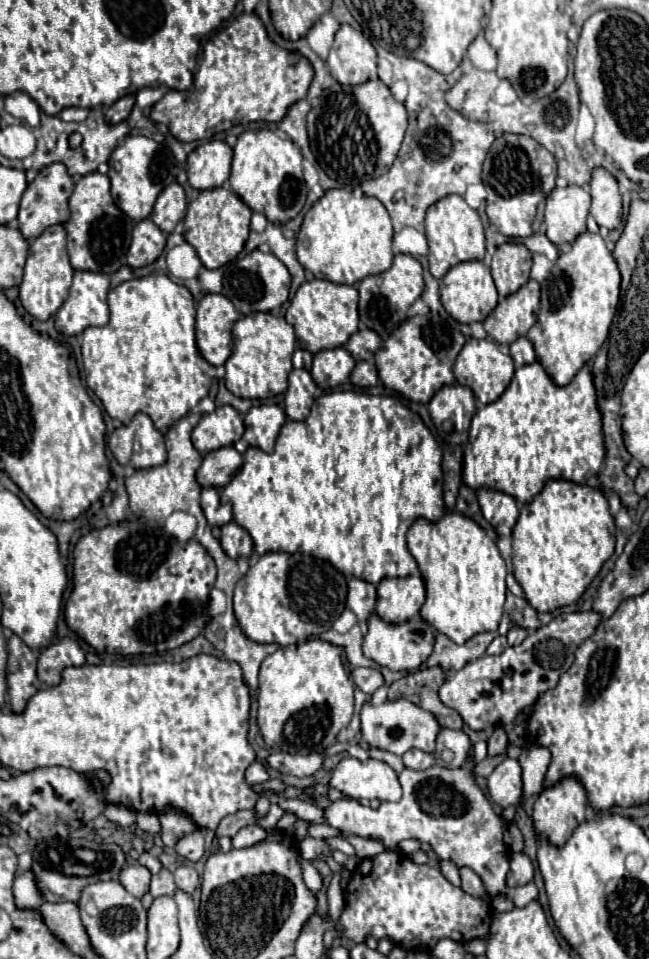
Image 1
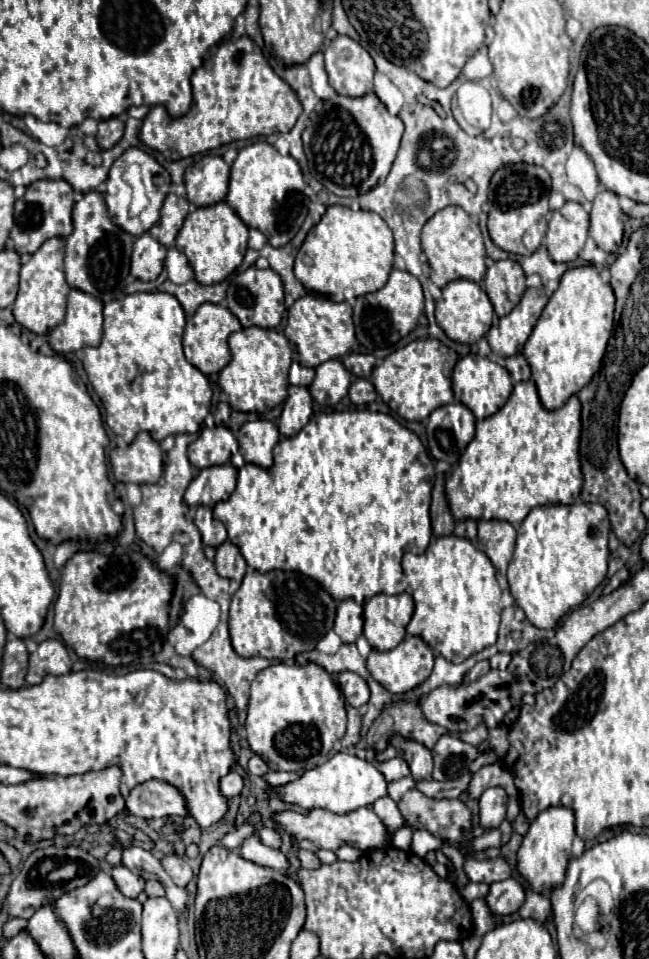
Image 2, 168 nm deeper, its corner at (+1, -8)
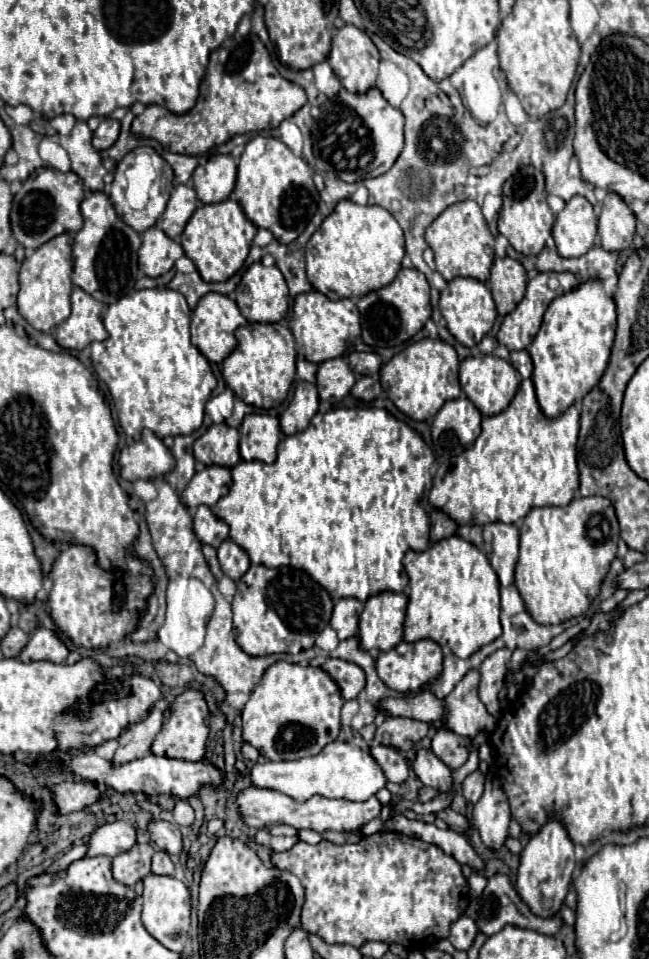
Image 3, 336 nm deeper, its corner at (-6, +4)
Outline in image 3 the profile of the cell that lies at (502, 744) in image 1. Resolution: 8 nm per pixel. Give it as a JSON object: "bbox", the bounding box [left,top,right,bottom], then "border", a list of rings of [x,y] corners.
{"bbox":[461,769,485,803],"border":[[[479,769],[465,777],[461,789],[463,789],[463,795],[469,803],[477,803],[479,797],[483,795],[483,781],[485,781],[485,775]]]}

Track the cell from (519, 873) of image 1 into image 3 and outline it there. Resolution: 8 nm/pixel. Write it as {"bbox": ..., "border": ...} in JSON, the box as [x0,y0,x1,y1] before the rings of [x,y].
{"bbox":[465,873,563,937],"border":[[[501,873],[489,877],[487,887],[483,889],[481,897],[471,899],[471,903],[469,903],[467,909],[465,909],[465,915],[471,917],[471,919],[475,919],[477,929],[479,929],[481,933],[485,933],[487,937],[495,935],[495,933],[501,931],[505,925],[515,925],[515,927],[523,927],[523,929],[533,929],[533,931],[537,931],[537,933],[543,935],[555,935],[557,931],[563,927],[563,919],[561,919],[559,915],[557,915],[557,917],[551,917],[551,919],[539,919],[539,917],[535,917],[535,915],[527,909],[527,905],[519,899],[519,895],[517,895],[517,891],[513,889],[509,877],[505,877],[505,875],[501,875]]]}

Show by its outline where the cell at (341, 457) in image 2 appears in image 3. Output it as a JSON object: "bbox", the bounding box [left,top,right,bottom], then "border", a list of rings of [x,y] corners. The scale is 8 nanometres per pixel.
{"bbox":[213,407,433,601],"border":[[[355,407],[355,409],[331,409],[329,413],[321,415],[317,413],[311,419],[311,425],[297,435],[289,435],[279,443],[279,455],[275,463],[263,465],[261,461],[241,461],[231,469],[231,487],[225,497],[221,497],[213,509],[215,517],[225,521],[229,525],[229,539],[237,543],[245,553],[249,555],[251,563],[255,565],[265,565],[265,567],[293,567],[293,569],[303,569],[307,571],[327,593],[333,601],[345,599],[345,597],[355,597],[359,601],[367,601],[369,597],[383,593],[383,591],[393,591],[393,593],[403,593],[403,589],[409,583],[409,577],[403,571],[403,555],[413,549],[413,551],[423,551],[429,547],[429,489],[431,489],[431,471],[429,467],[433,465],[433,453],[427,449],[425,441],[417,431],[413,431],[409,425],[397,421],[391,413],[385,409],[375,409],[375,407]]]}

